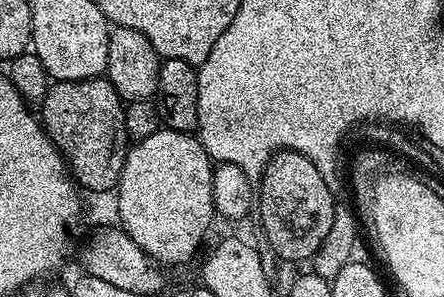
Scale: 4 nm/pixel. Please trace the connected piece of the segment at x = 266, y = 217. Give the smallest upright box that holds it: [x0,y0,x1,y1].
[256,148,336,261]

